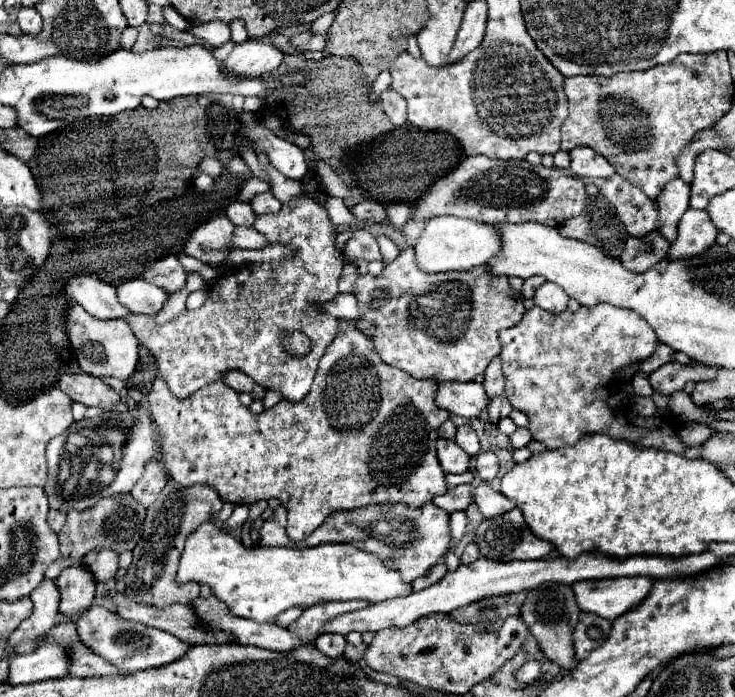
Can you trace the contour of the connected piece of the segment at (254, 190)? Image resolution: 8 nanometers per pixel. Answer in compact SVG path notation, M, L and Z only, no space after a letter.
M251 178L251 180L247 180L247 184L243 186L243 190L241 190L241 194L239 194L239 200L251 202L257 194L263 194L263 192L269 192L267 182L263 182L263 180L259 180L259 178Z

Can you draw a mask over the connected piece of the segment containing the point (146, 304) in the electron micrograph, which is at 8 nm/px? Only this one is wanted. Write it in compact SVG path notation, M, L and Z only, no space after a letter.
M135 278L117 286L117 294L121 304L127 306L133 314L157 314L169 300L169 294L163 288L143 278Z

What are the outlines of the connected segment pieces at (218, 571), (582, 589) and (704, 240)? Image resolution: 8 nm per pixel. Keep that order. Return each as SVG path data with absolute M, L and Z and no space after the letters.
M213 522L201 524L185 542L179 570L175 576L177 584L185 582L197 582L207 584L217 598L221 598L231 614L237 614L241 618L249 618L255 622L271 622L275 620L283 610L291 606L311 606L323 600L369 600L371 604L393 600L399 596L409 596L413 590L409 584L401 582L401 576L397 570L389 570L381 560L375 558L375 554L357 550L351 544L321 544L313 548L265 548L265 546L243 546L231 532L215 526Z
M607 578L607 580L583 580L573 584L577 604L583 612L597 614L605 620L615 620L627 610L639 606L651 592L653 578Z
M689 208L679 222L679 236L669 248L669 258L693 258L711 248L719 230L707 212Z

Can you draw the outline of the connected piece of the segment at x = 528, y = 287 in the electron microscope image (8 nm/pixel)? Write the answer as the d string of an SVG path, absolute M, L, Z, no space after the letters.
M531 276L529 280L525 280L521 294L523 294L525 298L533 298L535 290L537 290L537 288L539 288L543 282L545 282L545 278L541 278L541 276Z

